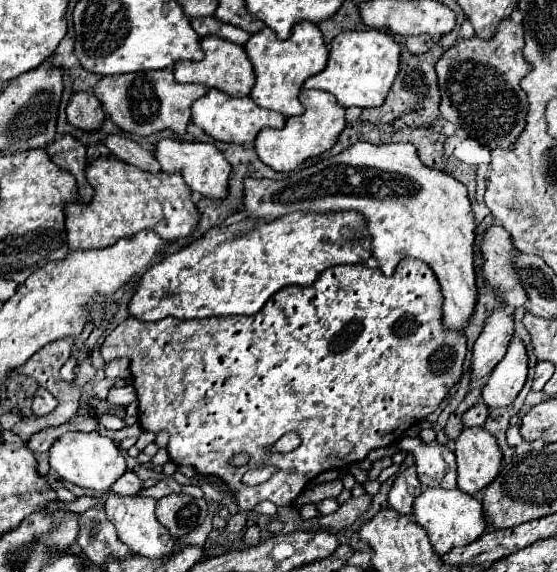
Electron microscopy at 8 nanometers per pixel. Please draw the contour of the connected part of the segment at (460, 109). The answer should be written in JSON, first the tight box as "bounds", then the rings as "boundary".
{"bounds":[435,21,531,149],"boundary":[[[501,21],[493,39],[459,39],[435,65],[441,91],[441,117],[461,127],[471,139],[493,149],[509,149],[525,129],[527,95],[519,87],[531,65],[523,57],[523,25]]]}

